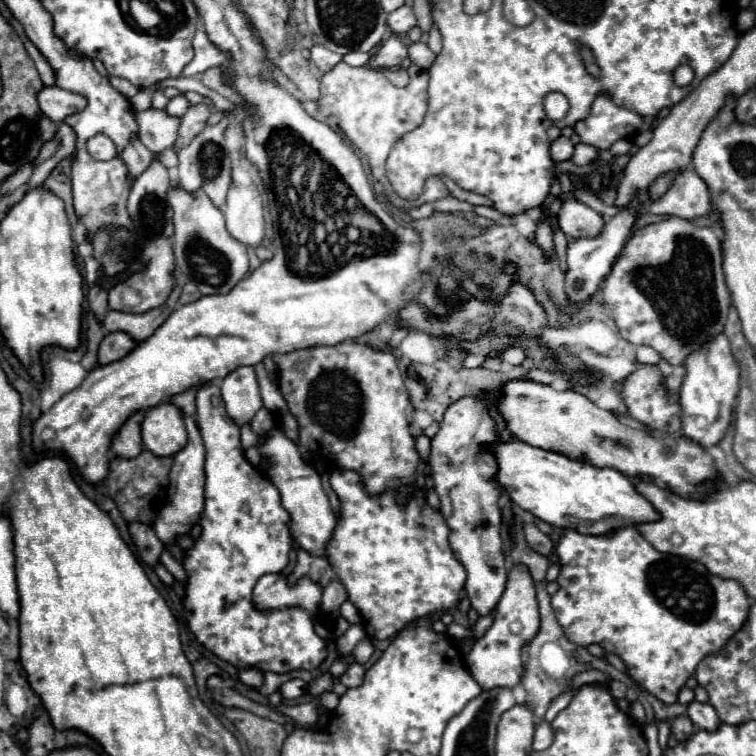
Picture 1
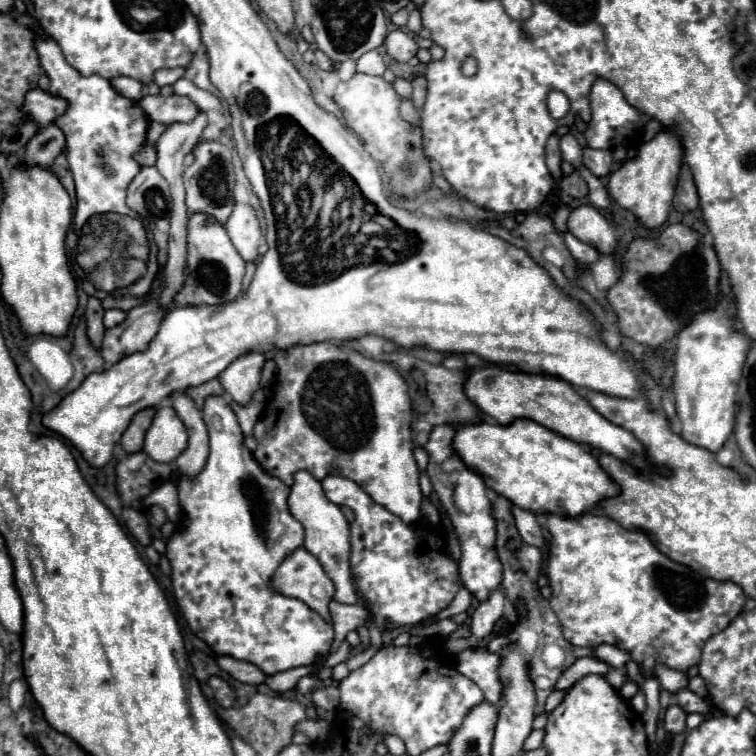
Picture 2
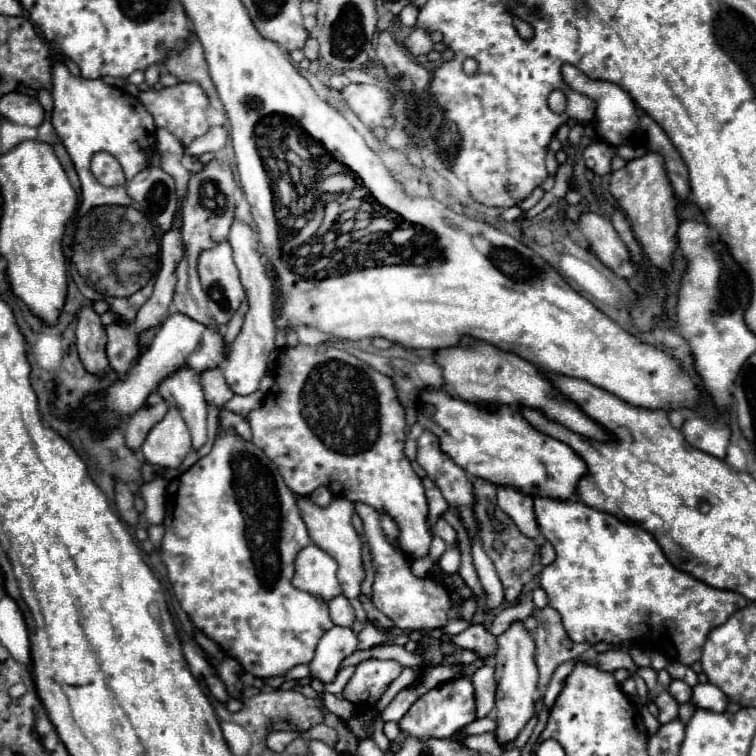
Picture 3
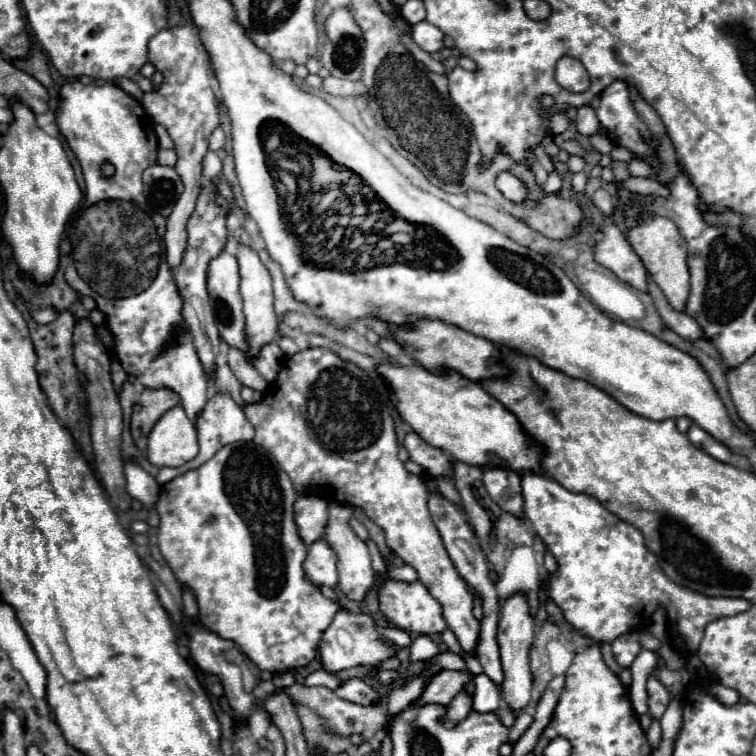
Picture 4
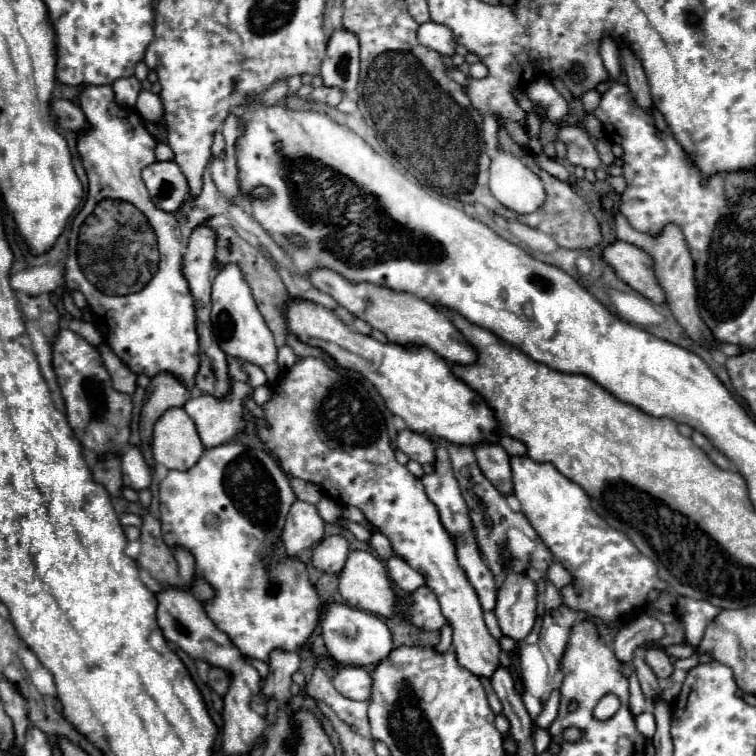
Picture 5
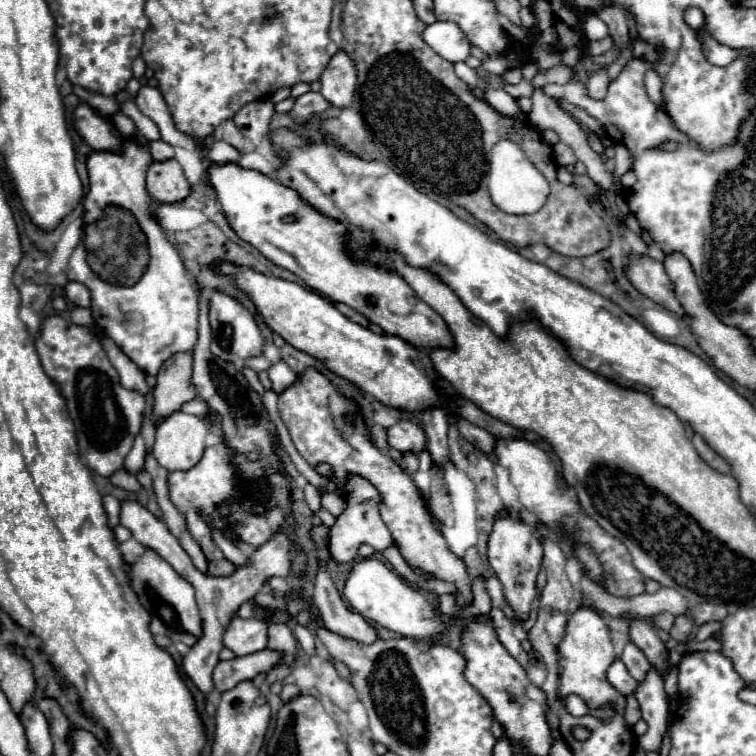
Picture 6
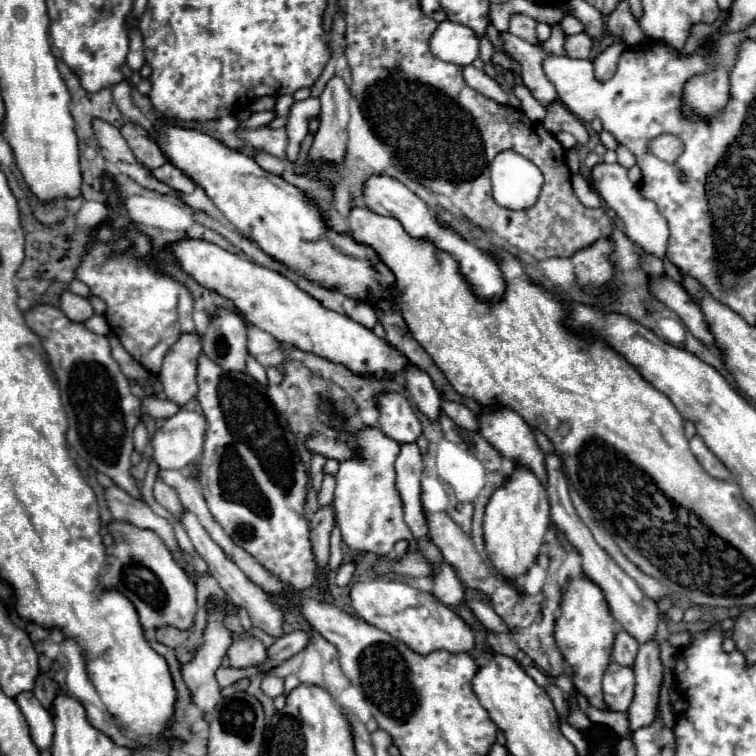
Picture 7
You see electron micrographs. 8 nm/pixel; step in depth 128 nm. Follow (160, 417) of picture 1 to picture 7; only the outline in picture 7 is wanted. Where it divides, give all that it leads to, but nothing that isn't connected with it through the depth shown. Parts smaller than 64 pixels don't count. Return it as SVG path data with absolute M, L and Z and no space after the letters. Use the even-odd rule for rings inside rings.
M178 410L154 434L154 462L160 468L178 470L202 454L206 418L192 410Z

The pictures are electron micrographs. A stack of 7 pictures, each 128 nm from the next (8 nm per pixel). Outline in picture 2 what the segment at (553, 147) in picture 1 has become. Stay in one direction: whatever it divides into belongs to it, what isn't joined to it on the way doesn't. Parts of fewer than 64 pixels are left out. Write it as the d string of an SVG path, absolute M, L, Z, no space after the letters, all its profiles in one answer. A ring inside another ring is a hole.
M566 134L560 138L560 150L562 150L562 158L566 162L570 162L576 170L582 168L582 146L578 144L578 140L572 134Z

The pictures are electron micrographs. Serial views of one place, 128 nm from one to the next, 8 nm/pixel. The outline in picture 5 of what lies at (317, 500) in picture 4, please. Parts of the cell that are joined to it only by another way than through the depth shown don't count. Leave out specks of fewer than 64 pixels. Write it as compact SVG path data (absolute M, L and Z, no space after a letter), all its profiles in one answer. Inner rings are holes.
M296 500L282 528L280 542L286 548L288 558L296 558L300 550L310 548L314 542L322 540L324 520L318 516L316 506Z

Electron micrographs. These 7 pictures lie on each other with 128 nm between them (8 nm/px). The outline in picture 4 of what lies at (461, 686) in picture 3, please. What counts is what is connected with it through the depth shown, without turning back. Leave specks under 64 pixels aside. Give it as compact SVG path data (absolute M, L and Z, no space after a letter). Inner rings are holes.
M462 690L450 704L448 704L448 714L444 718L446 726L454 726L456 722L460 722L462 718L466 718L466 714L472 710L472 700L470 696Z

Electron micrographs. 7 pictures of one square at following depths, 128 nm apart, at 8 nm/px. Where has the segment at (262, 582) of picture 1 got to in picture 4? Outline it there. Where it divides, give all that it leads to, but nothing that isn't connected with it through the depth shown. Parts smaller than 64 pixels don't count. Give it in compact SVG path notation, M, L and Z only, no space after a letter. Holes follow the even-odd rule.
M318 540L314 544L308 546L308 556L304 560L304 570L306 570L306 576L316 584L326 584L326 586L334 586L338 582L338 576L336 576L336 554L334 550L328 546L328 542L324 540Z

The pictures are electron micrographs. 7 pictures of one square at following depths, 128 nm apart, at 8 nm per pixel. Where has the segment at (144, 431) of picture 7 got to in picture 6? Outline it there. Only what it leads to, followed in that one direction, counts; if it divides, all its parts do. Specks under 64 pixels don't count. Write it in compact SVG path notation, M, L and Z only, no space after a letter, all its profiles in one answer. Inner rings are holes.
M138 434L136 440L134 440L134 446L130 450L130 454L126 456L126 464L124 468L128 472L134 472L134 470L140 470L144 466L144 456L146 456L146 446L144 446L144 438Z

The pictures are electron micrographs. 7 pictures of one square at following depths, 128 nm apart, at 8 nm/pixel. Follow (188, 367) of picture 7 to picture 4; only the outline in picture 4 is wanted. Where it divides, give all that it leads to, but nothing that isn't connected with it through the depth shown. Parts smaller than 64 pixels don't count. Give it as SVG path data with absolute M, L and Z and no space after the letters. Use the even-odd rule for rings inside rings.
M146 388L140 394L140 406L136 402L136 410L132 414L132 436L140 450L146 450L146 440L156 424L156 420L170 408L180 404L180 396L170 388Z

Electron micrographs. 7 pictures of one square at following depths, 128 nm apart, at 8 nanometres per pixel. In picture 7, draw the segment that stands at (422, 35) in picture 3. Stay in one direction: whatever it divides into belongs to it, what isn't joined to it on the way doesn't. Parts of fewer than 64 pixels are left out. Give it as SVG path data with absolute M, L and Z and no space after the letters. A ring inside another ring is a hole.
M444 20L430 38L430 50L444 62L468 66L478 58L478 36L464 24Z

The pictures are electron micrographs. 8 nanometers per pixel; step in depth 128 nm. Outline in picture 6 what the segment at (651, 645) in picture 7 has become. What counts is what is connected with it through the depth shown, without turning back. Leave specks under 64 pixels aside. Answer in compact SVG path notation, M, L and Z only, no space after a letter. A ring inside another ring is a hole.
M650 668L646 678L638 684L634 692L642 720L648 724L648 732L638 738L638 744L646 750L660 750L662 736L666 732L666 718L668 718L668 696L664 692L664 682L656 668Z

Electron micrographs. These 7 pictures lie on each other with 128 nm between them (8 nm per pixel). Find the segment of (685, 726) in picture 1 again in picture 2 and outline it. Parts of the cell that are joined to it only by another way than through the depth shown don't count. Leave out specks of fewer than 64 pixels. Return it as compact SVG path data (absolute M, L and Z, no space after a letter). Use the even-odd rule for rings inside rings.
M678 704L668 706L668 710L664 714L664 728L666 728L666 732L680 734L684 730L684 726L686 726L686 712Z

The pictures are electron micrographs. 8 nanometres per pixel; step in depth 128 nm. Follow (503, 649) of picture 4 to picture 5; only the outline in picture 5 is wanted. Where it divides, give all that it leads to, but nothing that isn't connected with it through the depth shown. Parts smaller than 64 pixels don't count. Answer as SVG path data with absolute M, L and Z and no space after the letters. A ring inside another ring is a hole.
M506 568L494 614L502 634L514 640L522 640L530 634L536 620L536 584L526 572Z

